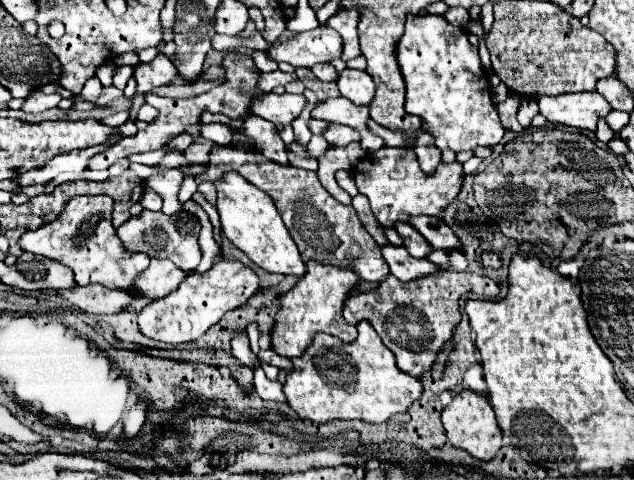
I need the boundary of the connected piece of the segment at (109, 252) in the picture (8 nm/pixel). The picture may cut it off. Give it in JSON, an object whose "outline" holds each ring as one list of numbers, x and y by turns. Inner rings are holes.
{"outline":[[104,195,72,197,58,219,42,225,36,231,26,231,18,239,18,245,26,253,70,267,76,285,100,283,108,289,126,289,126,285,130,285,130,281,134,281,134,277,148,267,150,257,144,253,126,253,126,249,122,249,122,243,112,229,112,205,114,201]]}

